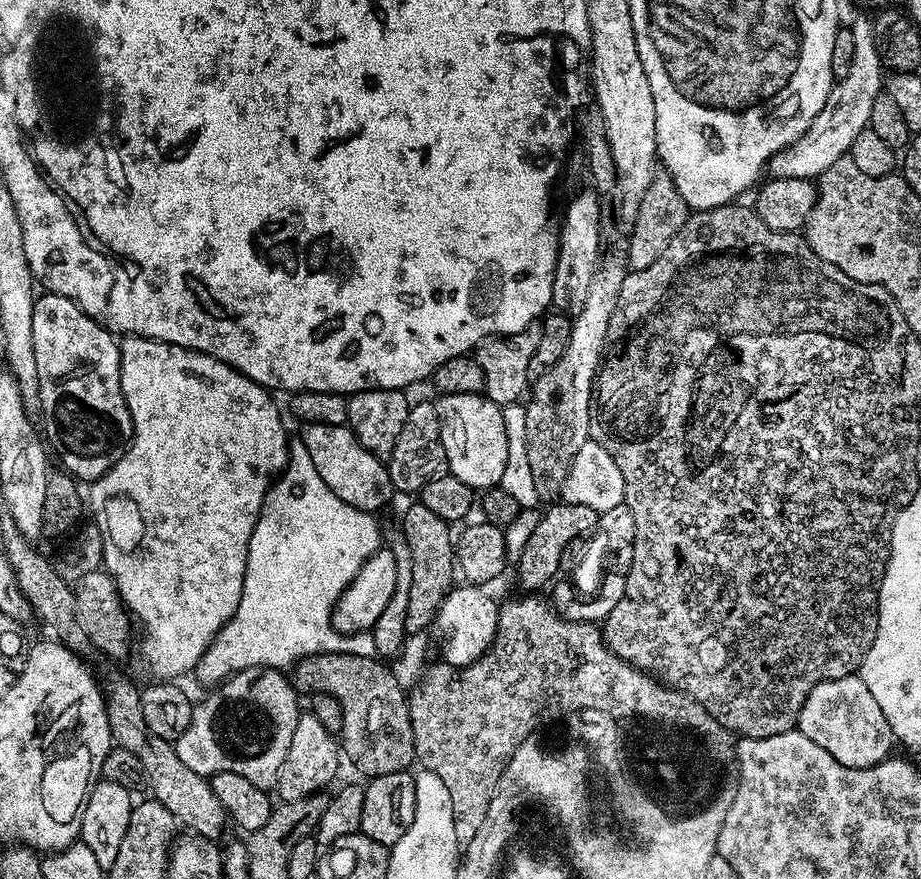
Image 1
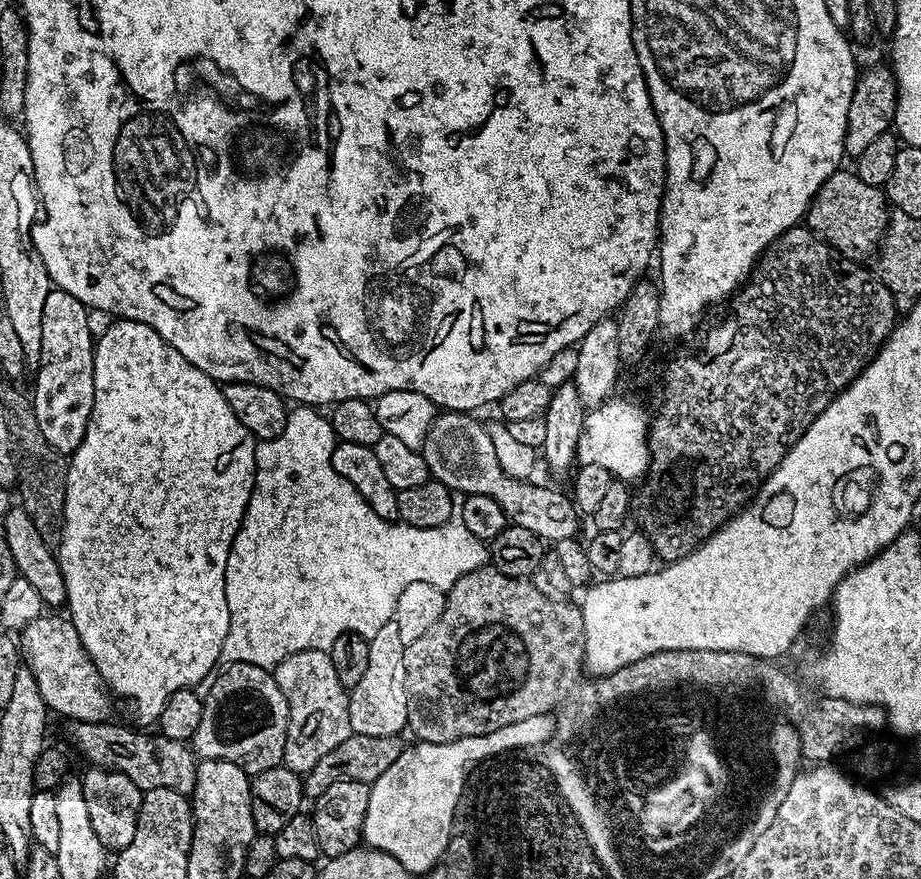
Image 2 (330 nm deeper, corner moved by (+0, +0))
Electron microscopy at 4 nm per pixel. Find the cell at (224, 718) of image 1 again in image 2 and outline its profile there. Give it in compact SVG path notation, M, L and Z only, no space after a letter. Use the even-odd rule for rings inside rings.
M244 658L229 664L232 665L220 677L217 675L207 685L202 723L190 741L193 753L200 760L234 762L234 766L249 774L281 767L288 729L286 694L282 694L267 667L249 664Z

